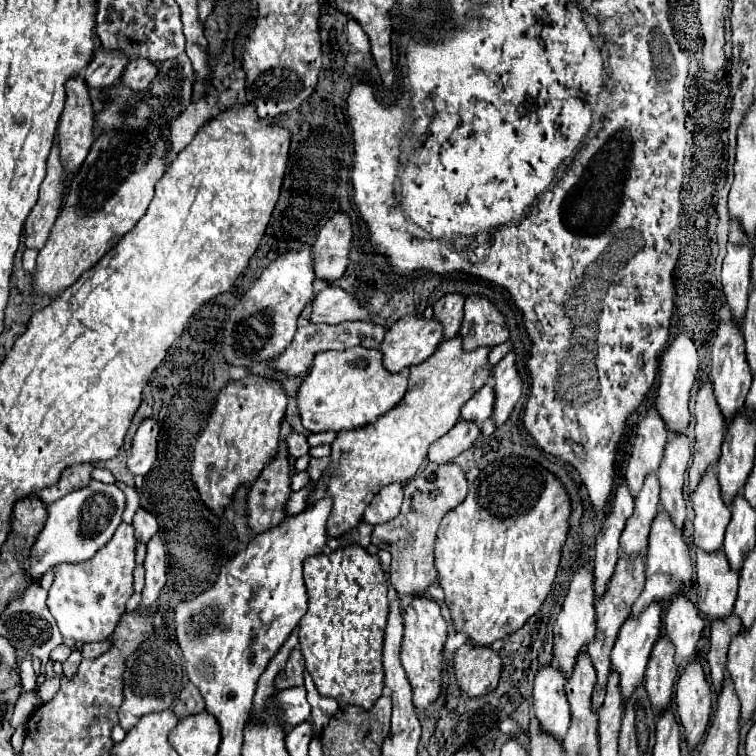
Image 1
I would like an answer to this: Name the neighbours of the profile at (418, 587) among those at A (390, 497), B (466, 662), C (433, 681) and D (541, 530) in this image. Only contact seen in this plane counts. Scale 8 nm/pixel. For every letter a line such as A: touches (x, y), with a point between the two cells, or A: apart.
A: touches (399, 510)
B: apart
C: touches (414, 596)
D: touches (437, 530)

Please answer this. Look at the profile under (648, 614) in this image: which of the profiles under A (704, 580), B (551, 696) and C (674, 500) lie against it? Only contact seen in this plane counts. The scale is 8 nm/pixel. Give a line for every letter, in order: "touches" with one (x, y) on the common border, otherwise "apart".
A: apart
B: apart
C: apart

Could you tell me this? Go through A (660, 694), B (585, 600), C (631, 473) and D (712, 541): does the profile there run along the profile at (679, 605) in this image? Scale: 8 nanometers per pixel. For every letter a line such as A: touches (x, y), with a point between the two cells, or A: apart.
A: touches (672, 644)
B: apart
C: apart
D: apart

